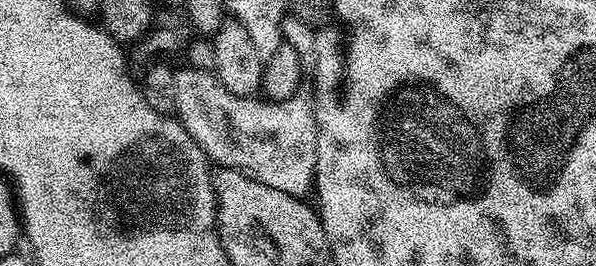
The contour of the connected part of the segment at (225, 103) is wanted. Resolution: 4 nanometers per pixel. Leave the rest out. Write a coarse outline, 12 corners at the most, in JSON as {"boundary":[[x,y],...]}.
{"boundary":[[174,73],[174,111],[218,167],[309,196],[313,98]]}

